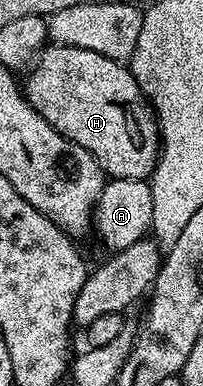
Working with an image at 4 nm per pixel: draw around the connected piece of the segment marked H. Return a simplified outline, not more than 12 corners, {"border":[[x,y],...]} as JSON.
{"border":[[47,44],[27,103],[108,179],[150,179],[155,111],[124,63]]}

